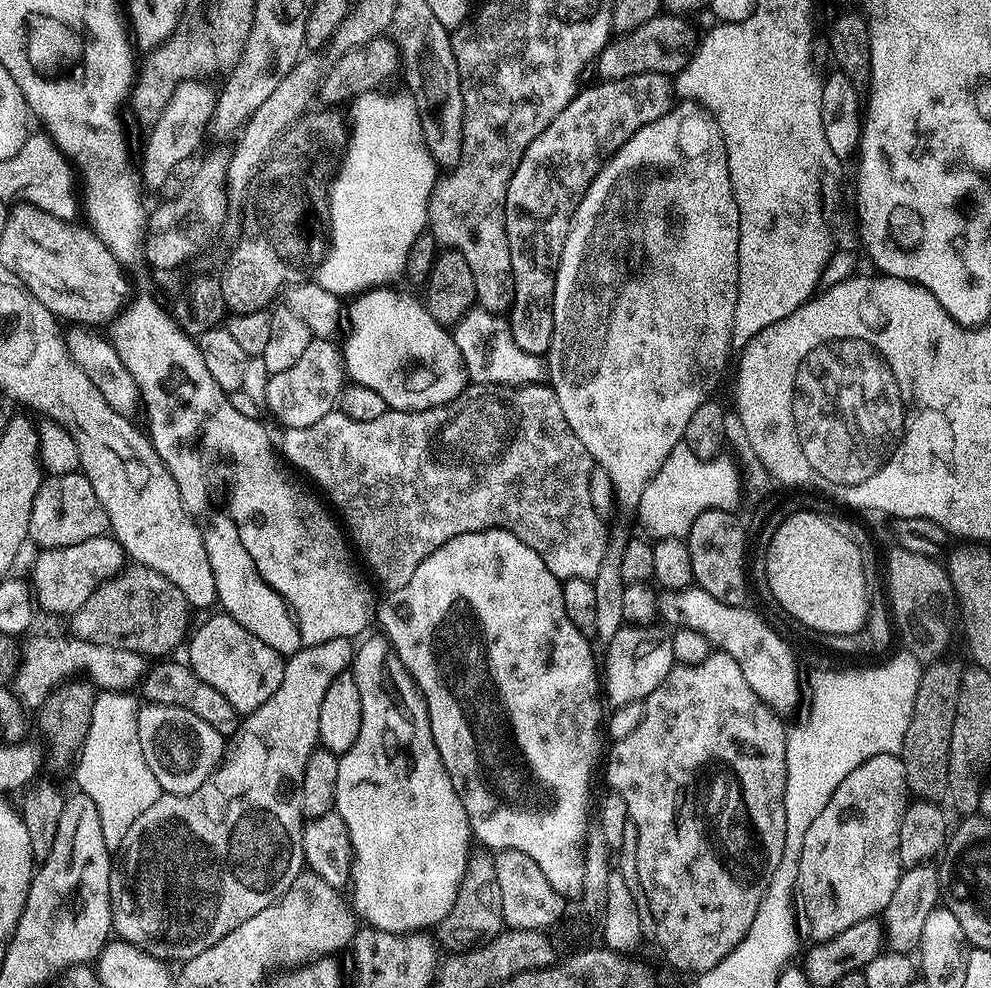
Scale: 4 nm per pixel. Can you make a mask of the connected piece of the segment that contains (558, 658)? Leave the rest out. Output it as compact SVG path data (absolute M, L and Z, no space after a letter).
M487 528L481 532L458 534L458 538L450 538L450 542L438 546L438 550L427 556L418 570L414 570L410 582L406 582L402 590L389 592L383 598L385 600L381 604L379 601L374 612L375 623L380 623L379 631L392 645L396 657L404 663L412 675L412 681L419 686L424 696L430 718L430 734L434 734L434 746L438 746L442 766L446 766L450 782L454 782L454 790L458 790L458 798L462 798L462 806L466 806L473 837L492 848L488 850L513 848L522 854L530 854L554 890L563 892L568 898L579 897L583 890L583 874L586 872L584 852L590 831L588 787L592 784L596 759L602 756L602 686L598 677L598 656L592 653L593 641L580 632L566 614L566 605L562 602L562 581L550 574L548 564L534 550L530 550L526 542L501 528Z

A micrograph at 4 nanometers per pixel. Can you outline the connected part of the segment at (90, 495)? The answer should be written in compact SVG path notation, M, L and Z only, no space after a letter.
M83 472L64 473L61 476L49 475L40 483L38 494L34 494L34 510L30 510L28 531L28 540L36 543L37 549L74 546L77 542L86 542L86 538L98 538L108 531L106 510L102 510L102 502L98 502L98 494L94 494L94 486L90 486L90 478L86 478Z

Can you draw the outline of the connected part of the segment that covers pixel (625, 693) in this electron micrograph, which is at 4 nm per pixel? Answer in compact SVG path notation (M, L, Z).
M647 624L623 626L614 634L614 638L602 656L602 686L606 691L606 700L612 706L629 704L635 700L647 700L649 694L670 674L676 664L672 637L663 627Z

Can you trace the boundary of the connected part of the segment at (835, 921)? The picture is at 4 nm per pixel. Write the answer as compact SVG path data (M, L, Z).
M878 754L864 760L862 766L843 778L825 809L806 830L795 891L798 893L799 911L804 911L808 919L808 932L813 936L813 941L834 938L842 934L842 930L850 930L854 922L873 919L891 904L892 895L900 887L900 831L909 803L910 793L903 760L894 754Z

